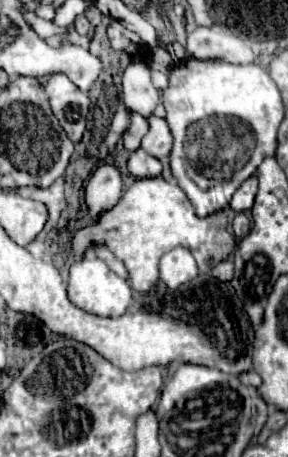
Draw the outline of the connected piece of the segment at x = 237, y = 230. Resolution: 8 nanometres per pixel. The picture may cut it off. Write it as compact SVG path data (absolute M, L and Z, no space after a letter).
M238 213L238 215L234 217L234 221L232 221L232 227L234 227L234 235L236 235L238 239L242 239L242 237L248 235L248 231L250 231L250 219L248 219L244 213Z

